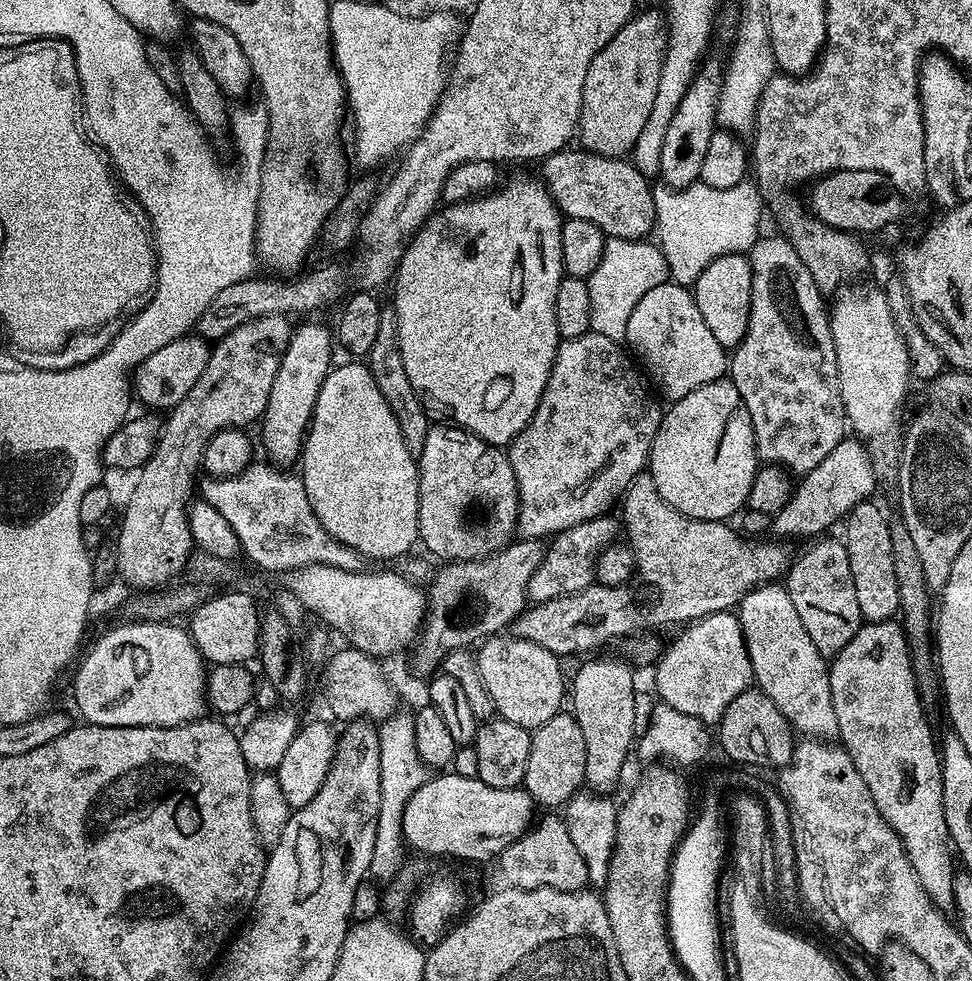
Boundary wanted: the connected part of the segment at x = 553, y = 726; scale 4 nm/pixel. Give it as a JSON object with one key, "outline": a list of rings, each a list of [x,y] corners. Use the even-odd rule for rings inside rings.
{"outline":[[[562,710],[532,732],[529,761],[522,786],[539,807],[563,807],[585,783],[585,762],[586,745],[580,726],[571,711]]]}

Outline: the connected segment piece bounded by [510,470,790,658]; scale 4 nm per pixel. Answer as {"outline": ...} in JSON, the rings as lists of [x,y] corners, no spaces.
{"outline":[[[651,471],[639,472],[634,482],[626,486],[622,497],[623,504],[622,524],[626,529],[626,536],[628,532],[632,557],[636,560],[634,579],[618,588],[594,582],[581,592],[559,596],[541,604],[532,604],[511,623],[511,635],[534,642],[556,656],[567,658],[575,652],[588,652],[599,644],[607,645],[608,620],[624,620],[624,616],[685,616],[689,622],[695,622],[712,612],[735,609],[747,592],[762,584],[779,581],[790,567],[790,555],[788,556],[786,546],[788,544],[779,539],[756,540],[760,538],[749,538],[741,534],[735,527],[731,528],[731,523],[690,518],[674,510],[674,506],[670,506],[670,502],[666,502],[666,498],[658,494],[658,486],[654,486]]]}

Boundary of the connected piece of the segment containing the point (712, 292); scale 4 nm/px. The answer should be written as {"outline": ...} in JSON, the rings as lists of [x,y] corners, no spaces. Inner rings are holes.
{"outline":[[[731,252],[716,256],[696,279],[694,295],[698,310],[702,310],[702,319],[706,321],[706,326],[710,326],[710,334],[718,338],[724,349],[735,350],[748,329],[752,305],[752,267],[747,255]]]}

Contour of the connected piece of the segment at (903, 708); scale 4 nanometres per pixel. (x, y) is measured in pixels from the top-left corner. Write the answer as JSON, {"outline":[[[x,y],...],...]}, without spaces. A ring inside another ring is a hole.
{"outline":[[[883,620],[881,624],[861,623],[858,634],[854,634],[854,638],[850,638],[846,646],[842,646],[839,654],[831,657],[828,677],[830,694],[834,698],[834,714],[840,727],[839,743],[850,754],[858,774],[862,774],[862,782],[866,782],[866,790],[870,790],[870,798],[874,798],[878,814],[882,814],[894,834],[898,834],[910,858],[910,866],[914,866],[914,874],[918,882],[922,882],[922,890],[926,890],[935,908],[945,914],[951,913],[956,906],[956,872],[952,868],[954,852],[950,847],[946,814],[942,806],[942,770],[938,740],[937,737],[932,737],[932,728],[928,725],[927,714],[924,713],[927,712],[926,706],[920,700],[920,693],[916,691],[912,656],[908,652],[908,640],[904,636],[903,627],[892,620]]]}

